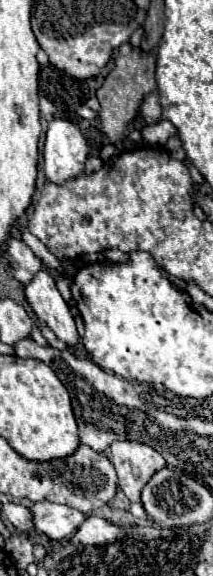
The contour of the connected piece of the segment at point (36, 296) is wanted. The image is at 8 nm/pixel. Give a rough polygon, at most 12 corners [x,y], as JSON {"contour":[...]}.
{"contour":[[47,271],[25,285],[25,297],[69,347],[79,335],[69,305]]}

